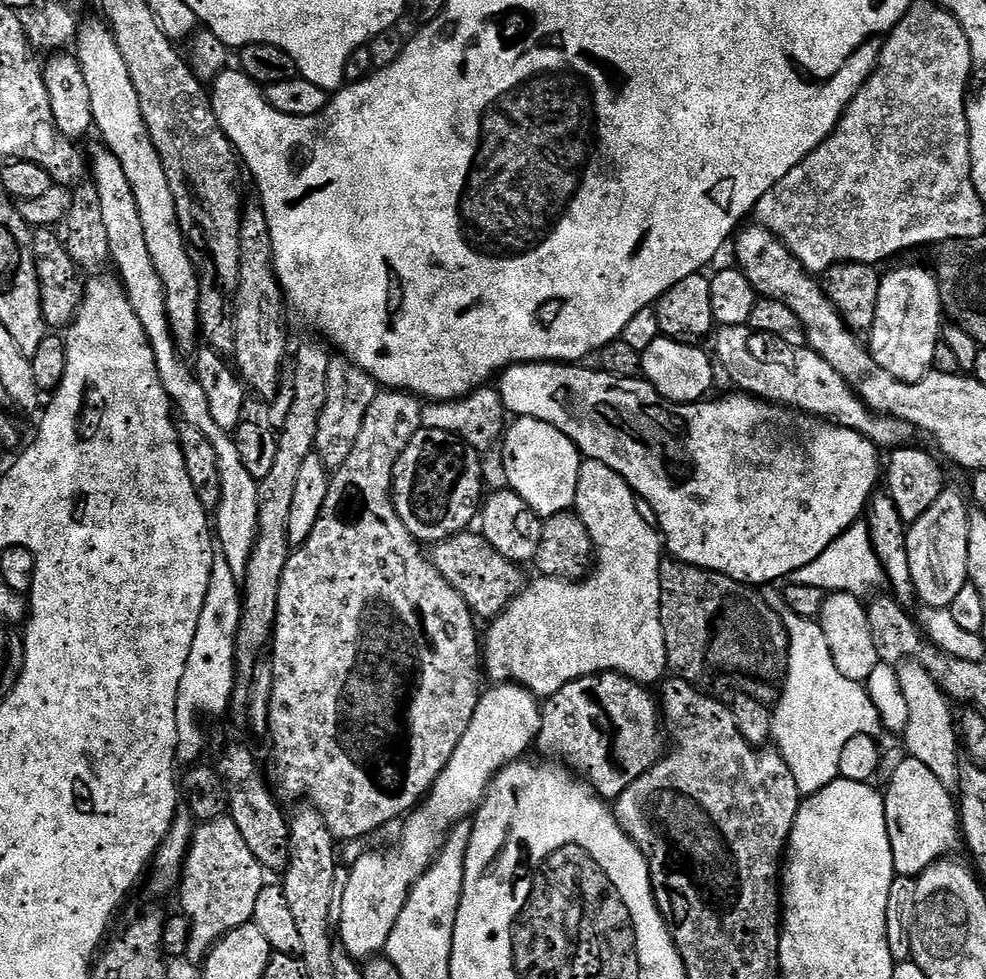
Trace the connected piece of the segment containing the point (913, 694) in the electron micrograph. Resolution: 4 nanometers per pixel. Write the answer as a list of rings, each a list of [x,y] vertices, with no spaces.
[[[916,661],[903,662],[897,667],[897,672],[899,674],[899,685],[902,687],[903,697],[906,698],[906,706],[909,709],[907,726],[905,726],[902,733],[902,739],[904,739],[906,748],[909,751],[907,752],[909,757],[929,767],[934,776],[950,790],[957,789],[960,783],[960,769],[962,767],[962,759],[960,760],[958,756],[958,750],[960,754],[960,736],[956,718],[953,718],[947,702],[947,695],[934,682],[934,678],[930,677],[926,668]]]

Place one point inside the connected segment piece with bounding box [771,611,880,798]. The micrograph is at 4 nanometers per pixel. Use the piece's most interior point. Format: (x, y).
(818, 712)

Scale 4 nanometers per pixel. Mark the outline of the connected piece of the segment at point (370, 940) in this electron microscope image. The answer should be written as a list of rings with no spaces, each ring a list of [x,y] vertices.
[[[496,684],[489,691],[488,689],[483,691],[478,706],[475,707],[474,717],[470,720],[461,741],[458,742],[454,754],[451,755],[450,762],[443,768],[442,774],[435,780],[434,786],[421,804],[405,819],[400,846],[376,854],[361,853],[359,859],[351,863],[348,885],[344,891],[342,916],[338,923],[339,943],[341,940],[343,951],[351,958],[364,962],[373,959],[387,947],[390,931],[405,908],[409,892],[439,855],[448,832],[457,824],[469,819],[483,804],[493,777],[505,765],[515,763],[527,755],[528,748],[531,749],[535,745],[537,735],[541,732],[541,707],[539,699],[519,684]]]

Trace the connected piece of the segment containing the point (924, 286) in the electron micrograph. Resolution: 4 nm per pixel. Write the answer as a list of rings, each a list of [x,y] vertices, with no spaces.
[[[908,264],[893,272],[884,272],[878,286],[878,310],[874,310],[874,326],[866,340],[874,362],[894,378],[917,384],[933,371],[935,346],[942,340],[940,284],[935,275],[924,268]]]

